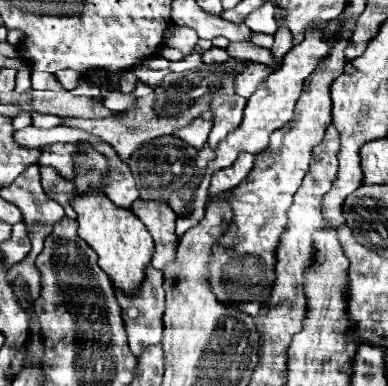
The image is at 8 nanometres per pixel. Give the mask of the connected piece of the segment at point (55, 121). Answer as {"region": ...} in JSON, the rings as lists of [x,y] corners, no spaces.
{"region":[[[31,114],[31,116],[33,116],[33,126],[39,126],[39,128],[53,128],[53,126],[63,124],[61,118],[51,116],[51,114]]]}

